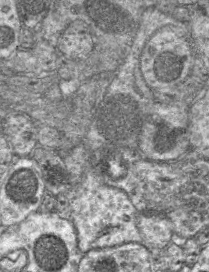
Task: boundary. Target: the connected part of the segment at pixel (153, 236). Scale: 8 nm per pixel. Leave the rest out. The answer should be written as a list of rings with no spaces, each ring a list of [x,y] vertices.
[[[140,213],[138,227],[143,244],[149,249],[165,249],[175,235],[171,222],[164,216],[154,213]]]

